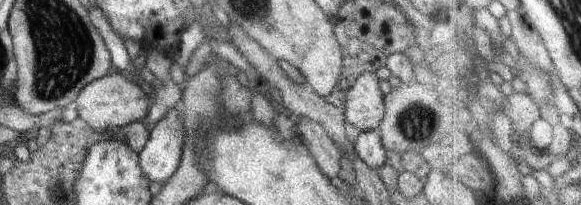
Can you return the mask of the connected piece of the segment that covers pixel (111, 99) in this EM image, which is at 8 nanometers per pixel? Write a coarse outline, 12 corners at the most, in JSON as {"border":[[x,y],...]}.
{"border":[[114,73],[87,84],[74,107],[90,129],[144,122],[136,82]]}

